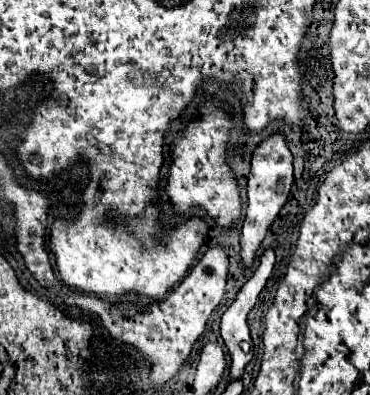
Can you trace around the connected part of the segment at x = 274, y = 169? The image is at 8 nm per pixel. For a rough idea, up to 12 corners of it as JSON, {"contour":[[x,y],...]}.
{"contour":[[281,134],[251,158],[239,264],[247,270],[289,198],[293,156]]}

